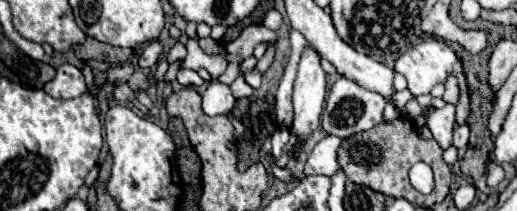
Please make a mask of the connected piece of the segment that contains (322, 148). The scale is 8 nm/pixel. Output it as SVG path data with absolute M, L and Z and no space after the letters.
M325 136L309 154L305 162L305 176L317 176L317 174L335 174L339 170L337 164L337 148L341 144L341 138L337 136Z

